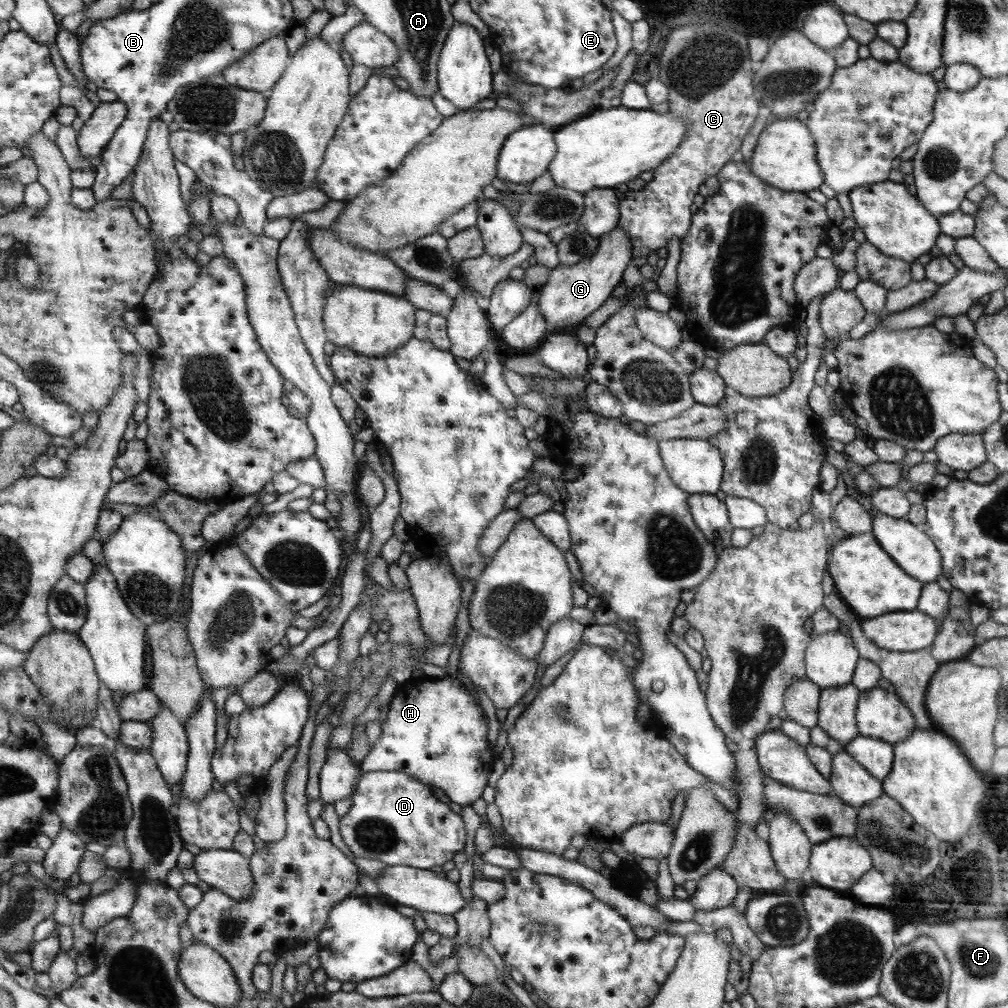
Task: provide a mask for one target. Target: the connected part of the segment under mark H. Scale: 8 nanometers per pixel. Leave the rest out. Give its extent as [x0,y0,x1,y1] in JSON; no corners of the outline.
[360,675,494,806]

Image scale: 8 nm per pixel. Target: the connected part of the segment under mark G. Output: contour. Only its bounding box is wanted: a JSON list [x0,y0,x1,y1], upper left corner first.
[537,226,631,331]

